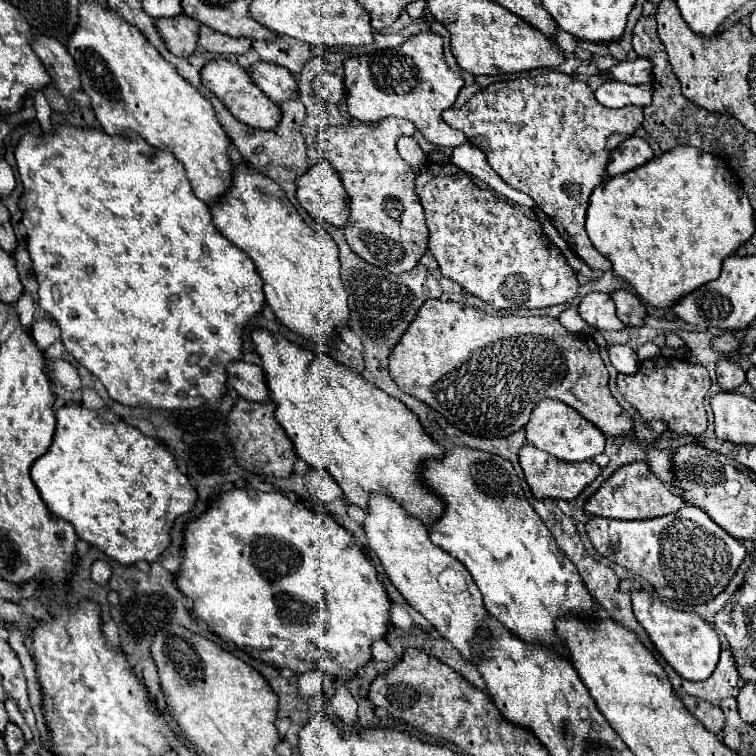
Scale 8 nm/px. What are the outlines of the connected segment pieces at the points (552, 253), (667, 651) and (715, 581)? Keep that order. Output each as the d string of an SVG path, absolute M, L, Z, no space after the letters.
M426 162L416 172L416 192L426 214L430 230L428 250L440 264L442 276L458 282L466 292L482 302L492 304L496 310L520 308L546 308L572 302L578 292L576 272L570 268L564 254L550 242L538 220L528 218L508 202L500 200L492 190L478 188L472 178L452 162Z
M644 590L632 592L632 608L634 608L638 622L650 634L656 650L682 678L686 678L690 682L710 678L710 674L714 672L714 668L718 664L720 640L718 640L716 630L708 622L704 622L694 612L674 610L674 608L662 604L654 594L648 594Z
M682 504L682 508L674 514L668 514L662 518L652 518L652 520L624 522L624 520L596 516L586 524L586 532L588 532L594 548L602 556L606 556L608 560L646 578L654 586L654 590L658 592L660 598L678 600L688 606L696 606L696 604L704 604L704 602L714 600L728 586L728 582L734 578L740 562L746 556L742 542L738 542L736 538L726 534L720 526L716 526L706 512L702 512L696 506L688 506L688 504Z

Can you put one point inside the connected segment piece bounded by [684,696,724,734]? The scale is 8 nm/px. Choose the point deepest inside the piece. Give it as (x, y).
(711, 716)

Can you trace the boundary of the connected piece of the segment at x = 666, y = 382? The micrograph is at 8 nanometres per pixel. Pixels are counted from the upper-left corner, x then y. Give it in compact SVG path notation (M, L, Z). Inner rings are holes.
M652 358L640 362L640 368L636 374L624 376L618 374L616 378L618 392L624 396L626 402L630 402L640 418L644 422L660 420L667 425L668 430L685 436L700 436L706 426L706 410L704 410L704 398L710 388L710 376L704 366L700 364L688 364L680 358Z

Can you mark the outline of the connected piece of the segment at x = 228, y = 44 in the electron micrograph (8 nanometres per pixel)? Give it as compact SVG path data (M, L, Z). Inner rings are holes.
M200 26L198 44L206 52L214 52L214 54L246 54L252 48L252 40L234 38L234 36L210 30L208 26Z

